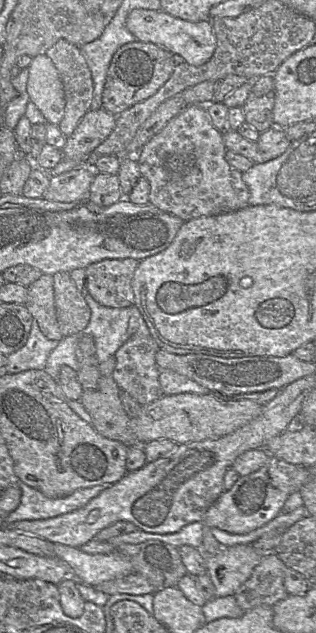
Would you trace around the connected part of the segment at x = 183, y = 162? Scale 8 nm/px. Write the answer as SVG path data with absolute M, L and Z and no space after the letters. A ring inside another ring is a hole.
M187 105L138 152L137 162L141 175L150 183L149 203L183 221L234 212L249 205L250 192L242 180L242 173L231 167L226 161L227 150L223 132L213 126L205 106Z

